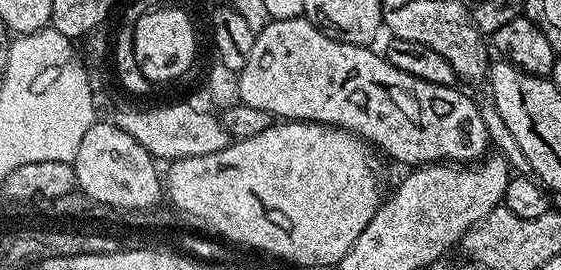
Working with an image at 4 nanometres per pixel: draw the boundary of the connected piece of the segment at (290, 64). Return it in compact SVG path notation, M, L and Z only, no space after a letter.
M304 17L274 19L254 34L251 57L247 57L247 65L243 65L237 76L241 102L255 109L263 109L281 121L341 127L344 131L361 136L366 144L374 148L377 146L395 162L406 163L409 169L424 167L427 163L469 165L480 160L490 150L489 127L480 109L463 92L457 91L456 86L444 87L419 77L411 77L411 73L395 69L395 65L391 65L384 54L377 52L376 55L373 49L369 45L360 47L333 39Z

